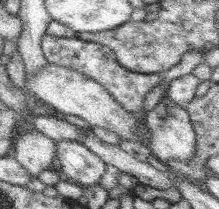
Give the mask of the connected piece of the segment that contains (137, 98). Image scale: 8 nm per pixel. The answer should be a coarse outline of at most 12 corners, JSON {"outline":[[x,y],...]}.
{"outline":[[46,33],[47,62],[96,80],[141,116],[164,71],[140,74],[107,46]]}

